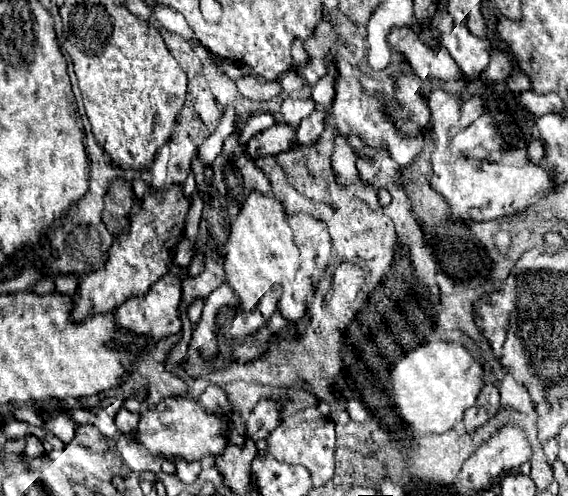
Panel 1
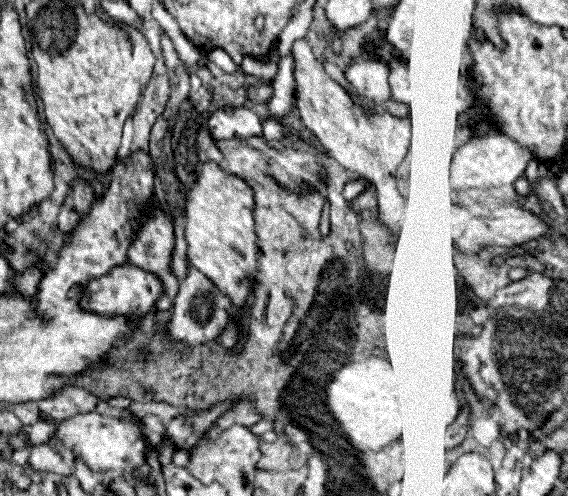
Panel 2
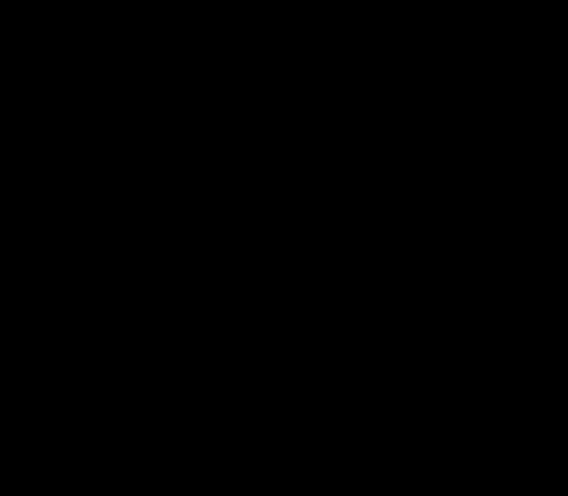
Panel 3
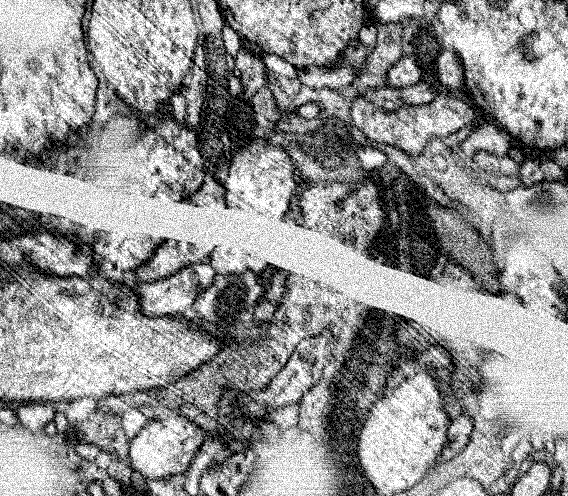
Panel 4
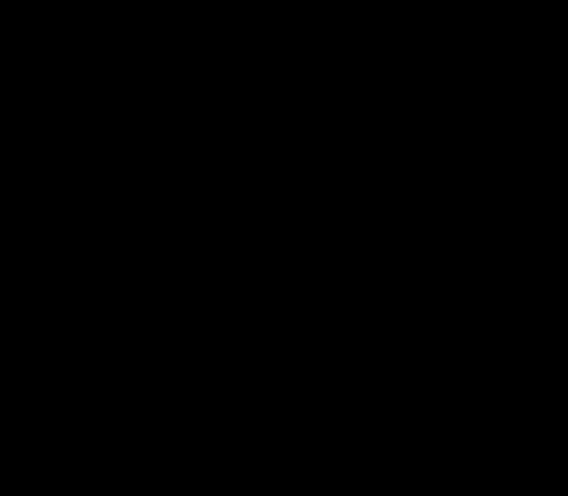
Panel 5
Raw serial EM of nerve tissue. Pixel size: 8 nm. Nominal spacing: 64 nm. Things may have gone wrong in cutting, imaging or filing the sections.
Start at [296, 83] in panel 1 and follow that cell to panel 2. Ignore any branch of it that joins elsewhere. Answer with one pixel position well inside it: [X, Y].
[264, 68]

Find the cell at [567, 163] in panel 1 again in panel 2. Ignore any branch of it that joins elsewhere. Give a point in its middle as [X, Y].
[535, 170]

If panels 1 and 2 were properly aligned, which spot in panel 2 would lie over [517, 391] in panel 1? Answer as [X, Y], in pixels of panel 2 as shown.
[482, 432]

